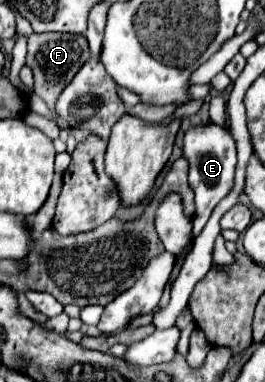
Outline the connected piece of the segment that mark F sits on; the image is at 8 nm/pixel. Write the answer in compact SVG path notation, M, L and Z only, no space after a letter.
M31 34L29 36L29 52L27 52L27 66L33 70L35 76L35 94L41 96L49 108L55 106L61 90L73 80L75 72L89 60L89 46L85 36L81 34Z

